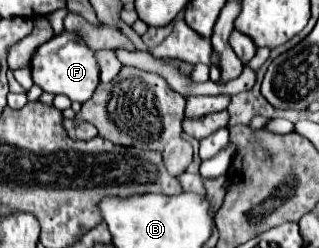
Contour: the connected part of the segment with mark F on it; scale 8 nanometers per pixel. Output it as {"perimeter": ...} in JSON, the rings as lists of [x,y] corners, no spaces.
{"perimeter":[[[64,30],[62,34],[50,38],[40,46],[32,58],[32,80],[38,84],[44,92],[50,94],[64,94],[72,102],[84,104],[92,98],[94,90],[100,84],[100,66],[96,60],[96,52],[82,42],[82,38],[76,32]]]}

